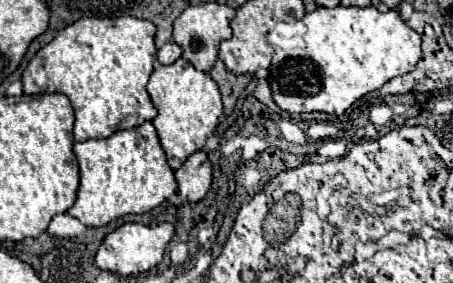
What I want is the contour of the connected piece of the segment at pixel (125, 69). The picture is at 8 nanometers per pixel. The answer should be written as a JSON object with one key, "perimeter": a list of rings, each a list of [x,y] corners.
{"perimeter":[[[137,17],[79,19],[59,31],[23,71],[23,89],[35,93],[63,93],[75,111],[75,141],[109,137],[121,129],[133,129],[157,117],[147,93],[147,81],[155,69],[155,25]]]}

